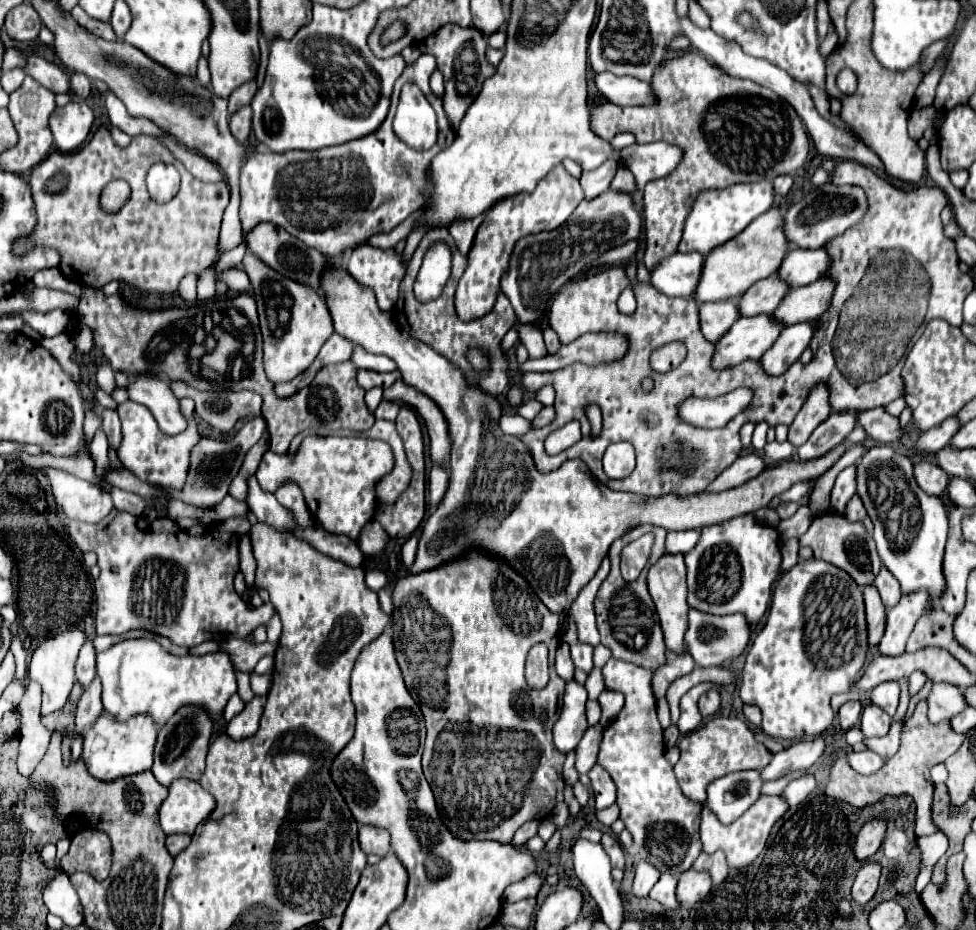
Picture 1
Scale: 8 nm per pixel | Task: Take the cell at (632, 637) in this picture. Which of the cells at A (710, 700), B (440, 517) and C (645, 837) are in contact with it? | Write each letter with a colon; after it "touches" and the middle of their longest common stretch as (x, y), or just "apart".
A: apart
B: touches (627, 532)
C: touches (633, 663)

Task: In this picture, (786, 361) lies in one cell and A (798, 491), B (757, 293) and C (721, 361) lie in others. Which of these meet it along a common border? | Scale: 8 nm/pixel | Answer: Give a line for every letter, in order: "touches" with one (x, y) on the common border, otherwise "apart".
A: apart
B: apart
C: touches (772, 343)

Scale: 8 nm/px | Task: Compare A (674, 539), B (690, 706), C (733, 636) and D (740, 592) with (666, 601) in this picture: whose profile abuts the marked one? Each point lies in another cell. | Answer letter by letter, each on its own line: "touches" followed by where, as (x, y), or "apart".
A: touches (674, 553)
B: apart
C: touches (687, 627)
D: touches (686, 581)

